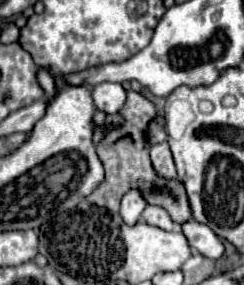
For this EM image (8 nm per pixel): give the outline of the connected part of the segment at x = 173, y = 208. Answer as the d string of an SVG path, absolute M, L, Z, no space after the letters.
M128 89L126 95L128 95L126 103L118 111L118 115L122 115L124 123L108 129L104 139L100 143L96 143L96 153L104 165L106 177L92 191L92 195L86 197L86 201L92 205L98 205L98 207L106 207L108 211L118 211L120 199L130 189L138 189L142 193L146 205L158 205L158 207L166 209L174 223L182 225L182 223L192 221L192 211L190 211L190 203L188 203L188 195L186 195L184 185L178 179L164 179L164 177L156 175L152 161L150 161L150 145L148 145L146 133L148 133L150 121L156 117L154 103L132 89Z

